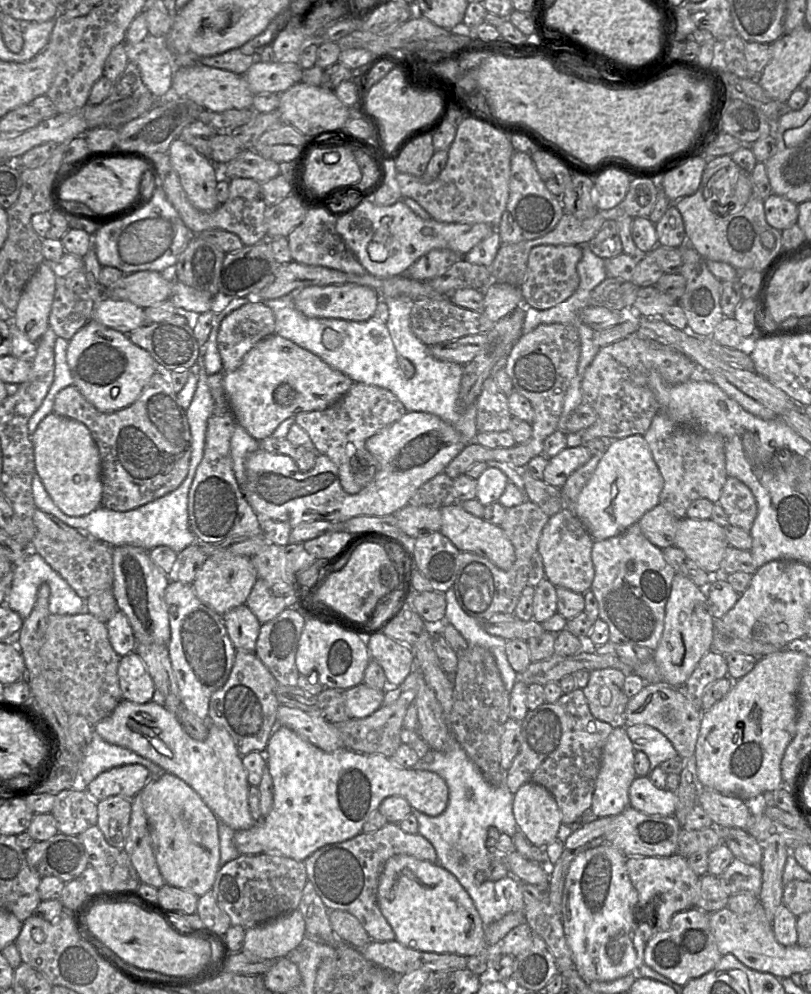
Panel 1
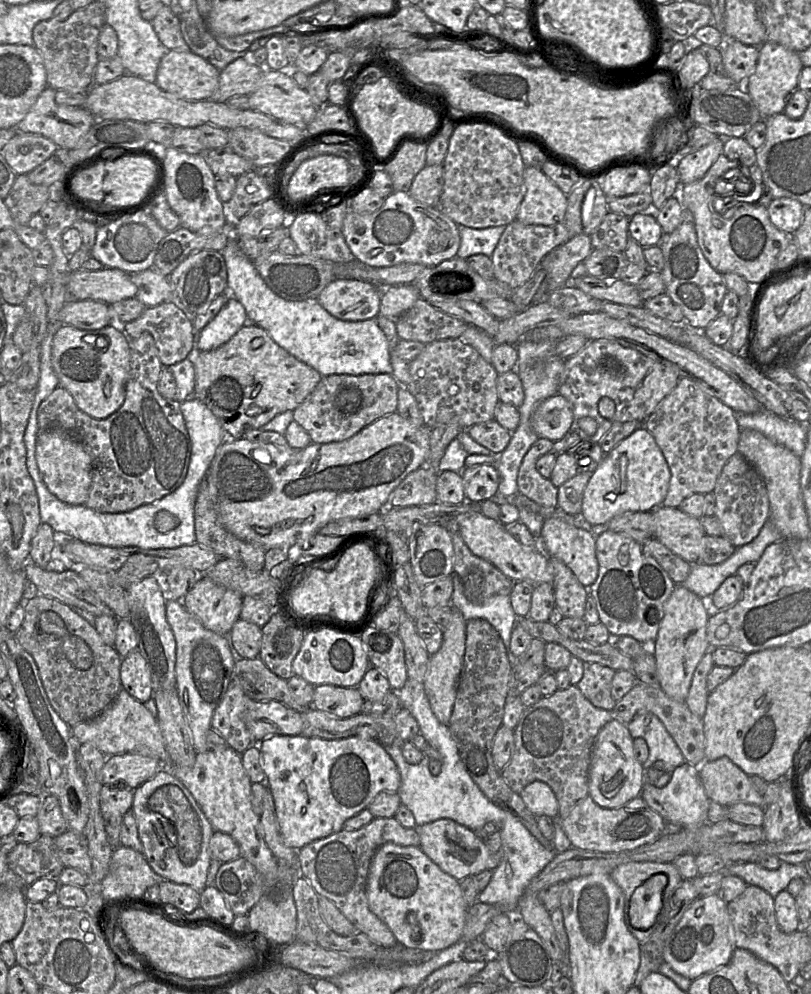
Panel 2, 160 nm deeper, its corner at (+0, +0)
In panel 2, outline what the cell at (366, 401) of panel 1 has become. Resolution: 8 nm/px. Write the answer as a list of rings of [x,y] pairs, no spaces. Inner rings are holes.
[[[334,374],[324,376],[313,392],[294,410],[293,418],[314,443],[346,440],[379,418],[391,414],[398,406],[398,382],[392,374]]]

